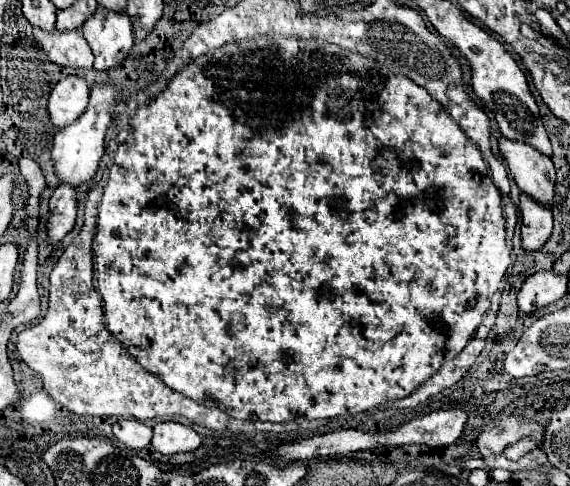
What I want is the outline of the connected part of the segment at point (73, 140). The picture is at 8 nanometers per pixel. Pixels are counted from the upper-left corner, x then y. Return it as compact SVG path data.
M107 84L105 86L95 86L91 90L89 106L83 112L83 116L77 122L73 122L71 126L67 126L67 128L63 128L55 134L53 148L51 148L51 160L53 160L53 168L55 168L55 174L57 174L59 182L65 182L65 184L69 184L71 188L77 190L81 184L89 182L95 176L99 160L105 154L103 138L105 138L107 126L111 124L111 112L109 110L115 106L119 94L121 94L119 88L107 86Z

